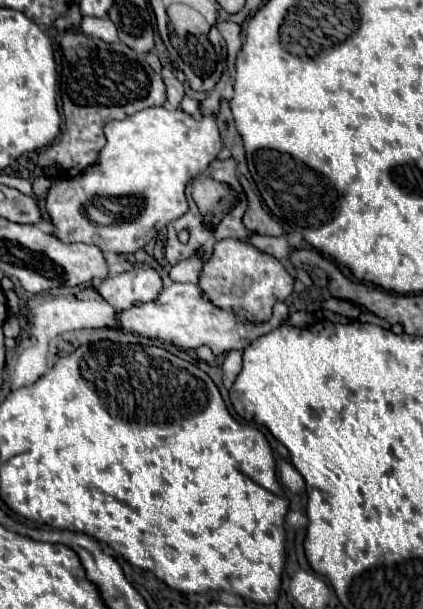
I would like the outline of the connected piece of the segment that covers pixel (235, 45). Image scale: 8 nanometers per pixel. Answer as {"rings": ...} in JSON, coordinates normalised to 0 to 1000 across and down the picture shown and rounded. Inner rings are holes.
{"rings":[[[532,33],[532,36],[518,36],[513,39],[522,59],[532,62],[537,69],[537,85],[541,85],[541,99],[551,102],[560,95],[560,85],[570,82],[570,46],[546,36],[546,33]]]}

